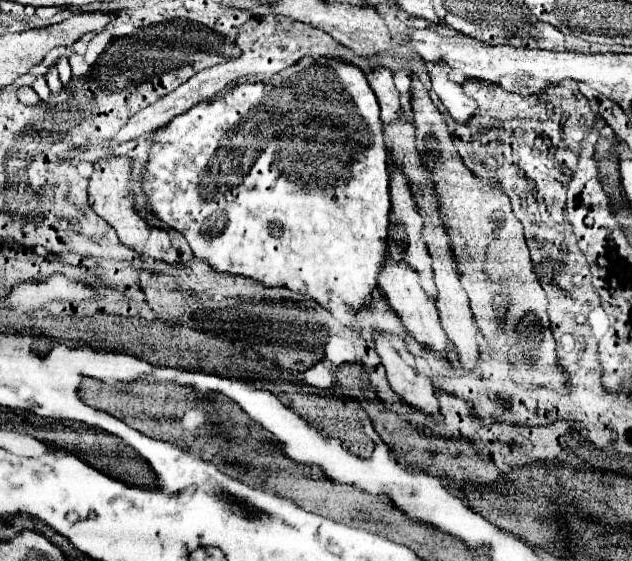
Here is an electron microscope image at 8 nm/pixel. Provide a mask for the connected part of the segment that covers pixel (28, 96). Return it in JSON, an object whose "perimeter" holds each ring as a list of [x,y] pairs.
{"perimeter":[[[21,87],[21,89],[17,91],[17,97],[19,97],[19,101],[25,103],[25,105],[35,105],[35,103],[39,103],[39,97],[37,97],[37,93],[35,93],[31,87]]]}

